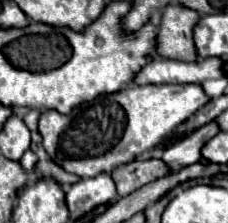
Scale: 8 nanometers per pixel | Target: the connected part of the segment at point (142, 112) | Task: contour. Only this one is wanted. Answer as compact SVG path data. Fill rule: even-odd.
M141 85L125 87L119 93L97 97L87 105L73 109L69 115L45 111L39 119L39 131L47 155L65 171L79 177L95 177L119 163L133 161L171 135L187 117L203 107L211 97L201 85Z

